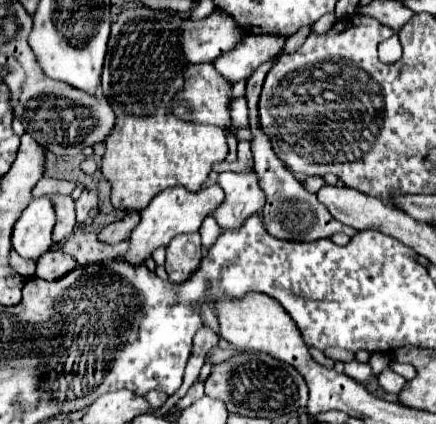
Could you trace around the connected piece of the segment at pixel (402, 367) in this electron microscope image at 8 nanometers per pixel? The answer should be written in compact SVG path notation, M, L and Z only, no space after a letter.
M391 362L389 367L396 373L403 376L407 381L412 380L416 376L416 369L411 364L401 364Z

